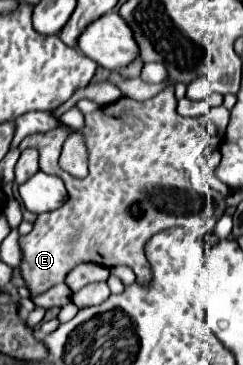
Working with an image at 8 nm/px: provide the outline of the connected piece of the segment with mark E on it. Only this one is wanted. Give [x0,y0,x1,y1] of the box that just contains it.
[20,87,226,297]

